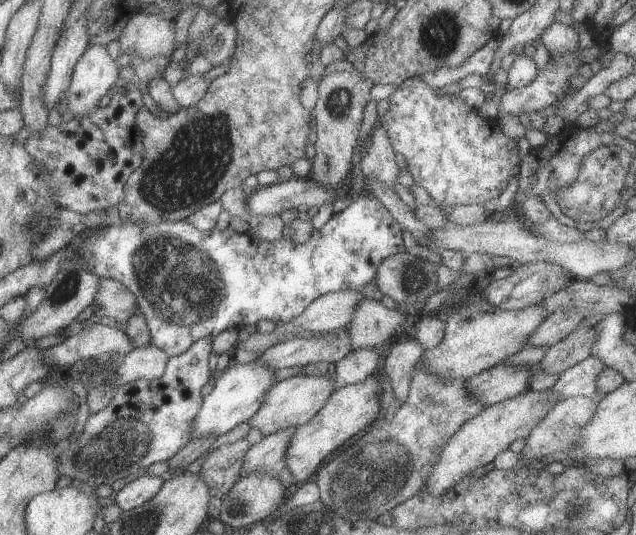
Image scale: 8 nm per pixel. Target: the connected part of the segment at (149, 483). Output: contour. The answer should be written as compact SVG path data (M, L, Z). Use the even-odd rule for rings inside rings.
M144 472L132 477L129 482L117 492L115 502L122 511L129 511L156 496L162 486L162 477L150 476Z

